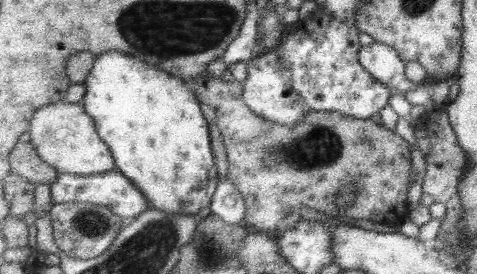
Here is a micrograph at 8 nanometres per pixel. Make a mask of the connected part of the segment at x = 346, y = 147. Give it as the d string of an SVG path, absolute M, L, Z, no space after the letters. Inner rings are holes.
M203 74L191 84L201 103L216 109L218 126L228 149L230 169L228 179L236 185L246 199L246 225L255 234L270 234L277 230L287 215L299 213L307 206L317 213L329 217L343 216L351 219L367 219L374 223L399 225L409 218L407 193L413 179L411 149L407 141L395 131L383 127L369 119L357 119L337 111L309 111L305 122L288 126L271 121L256 112L245 103L244 82L227 82L220 77ZM356 183L358 191L354 203L346 209L340 209L340 191Z

